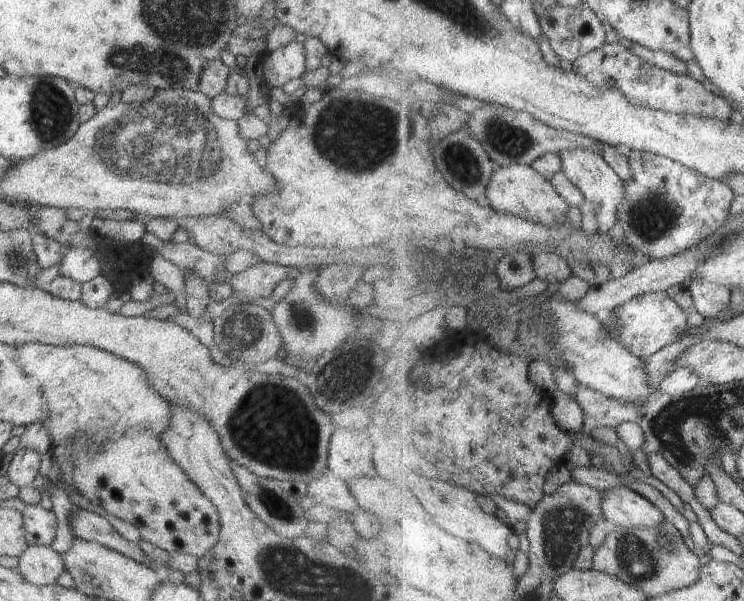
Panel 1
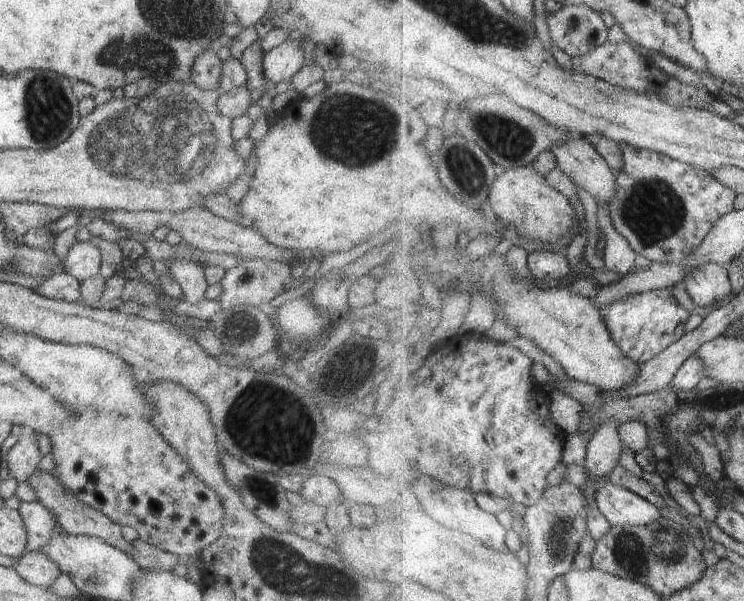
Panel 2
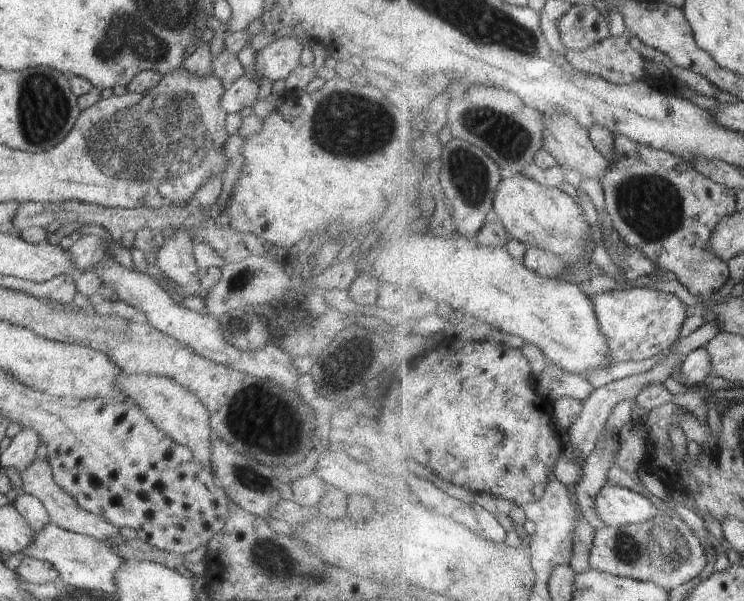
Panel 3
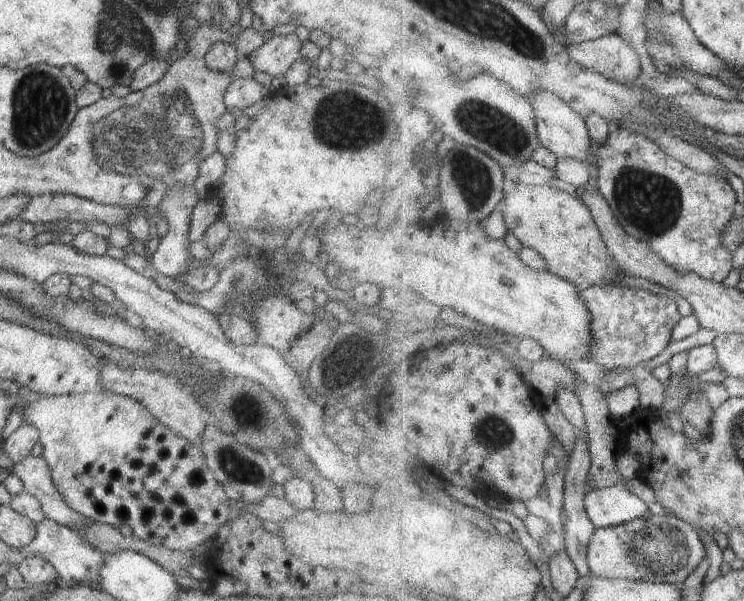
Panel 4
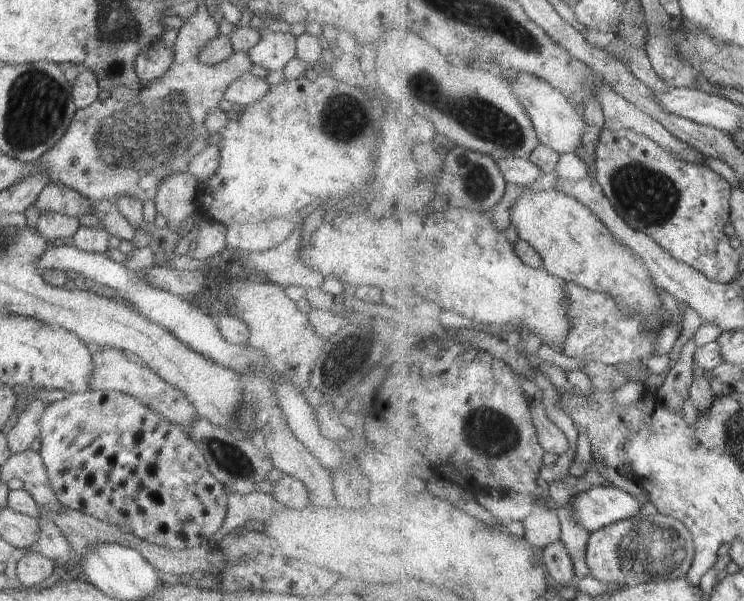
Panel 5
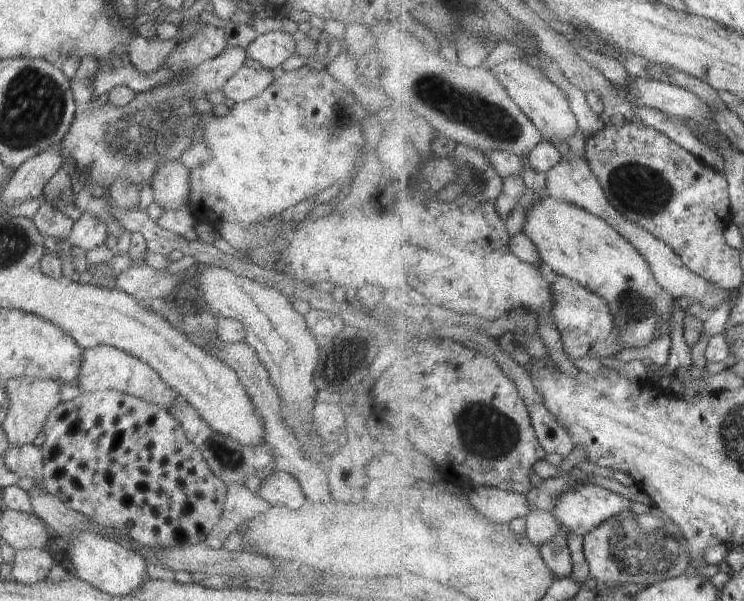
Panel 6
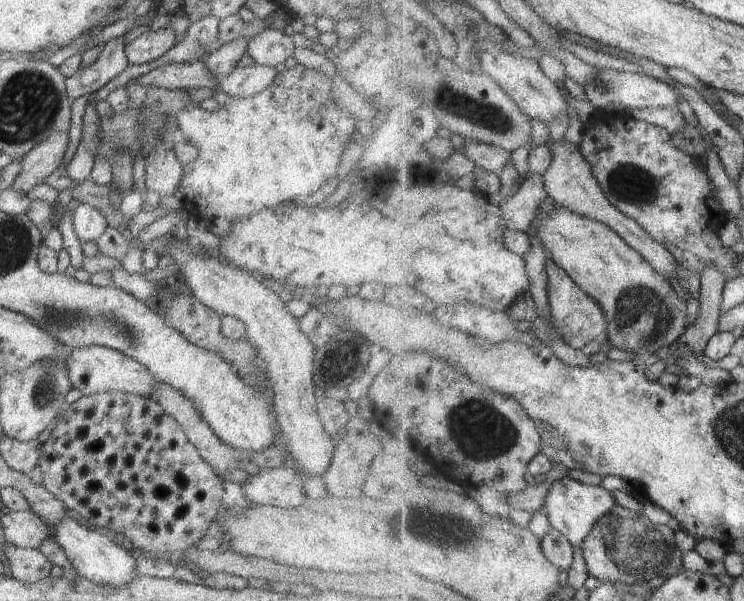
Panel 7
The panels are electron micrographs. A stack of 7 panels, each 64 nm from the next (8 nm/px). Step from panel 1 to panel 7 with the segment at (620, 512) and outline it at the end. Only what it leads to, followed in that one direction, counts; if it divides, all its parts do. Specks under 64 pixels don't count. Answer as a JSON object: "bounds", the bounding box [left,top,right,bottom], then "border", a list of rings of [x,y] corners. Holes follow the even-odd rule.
{"bounds":[544,476,616,548],"border":[[[568,476],[554,481],[545,500],[544,512],[549,514],[554,527],[563,532],[575,547],[582,548],[596,524],[616,508],[614,496],[600,485],[585,485]]]}

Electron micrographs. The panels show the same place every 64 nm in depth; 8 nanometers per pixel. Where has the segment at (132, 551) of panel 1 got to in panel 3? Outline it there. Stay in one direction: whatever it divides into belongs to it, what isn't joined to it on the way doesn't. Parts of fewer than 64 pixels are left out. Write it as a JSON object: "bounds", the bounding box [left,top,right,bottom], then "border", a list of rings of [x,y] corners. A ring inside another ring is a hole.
{"bounds":[19,458,121,543],"border":[[[36,458],[31,465],[19,472],[19,476],[22,481],[23,492],[35,496],[42,503],[51,522],[55,525],[73,533],[94,537],[99,541],[105,542],[105,540],[109,540],[117,543],[120,540],[121,537],[117,526],[106,522],[106,519],[103,519],[101,516],[86,512],[56,484],[48,461]]]}

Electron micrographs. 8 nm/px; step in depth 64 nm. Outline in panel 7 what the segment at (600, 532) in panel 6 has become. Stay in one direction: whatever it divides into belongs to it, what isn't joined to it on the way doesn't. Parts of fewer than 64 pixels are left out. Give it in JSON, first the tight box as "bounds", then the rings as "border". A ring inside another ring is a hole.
{"bounds":[583,516,632,583],"border":[[[604,516],[592,532],[588,535],[588,538],[583,543],[583,554],[586,557],[587,565],[589,566],[590,574],[598,578],[603,583],[614,582],[626,582],[631,580],[632,576],[622,572],[614,560],[608,558],[608,548],[606,548],[606,542],[604,542],[604,536],[602,536],[602,528],[608,520],[607,516]]]}

